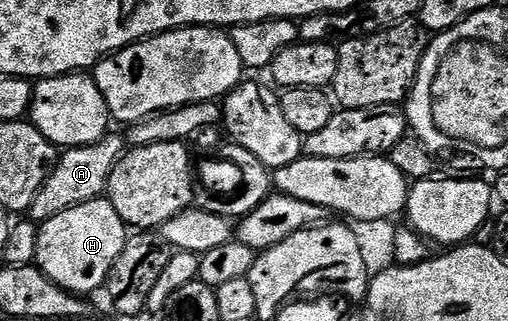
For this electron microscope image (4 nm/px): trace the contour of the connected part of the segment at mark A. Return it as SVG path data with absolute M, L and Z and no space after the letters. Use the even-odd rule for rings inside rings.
M110 131L103 139L99 139L99 143L64 150L58 156L57 165L51 170L47 180L39 187L28 211L28 220L40 223L71 207L79 207L79 203L91 203L104 198L109 188L111 171L126 149L124 136L120 132Z

